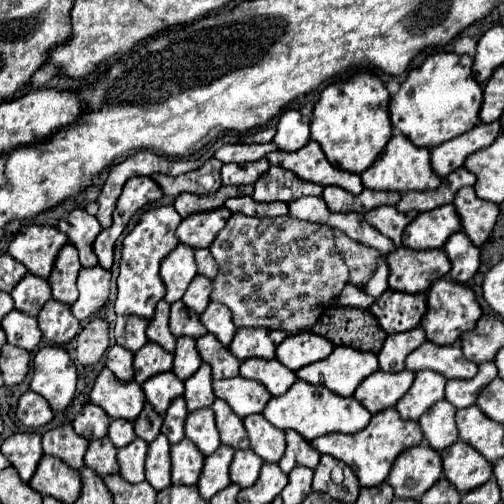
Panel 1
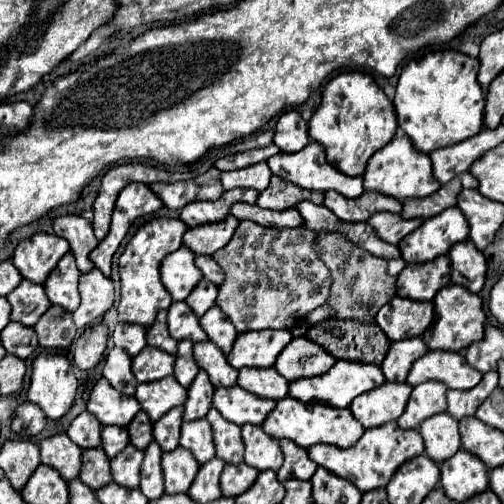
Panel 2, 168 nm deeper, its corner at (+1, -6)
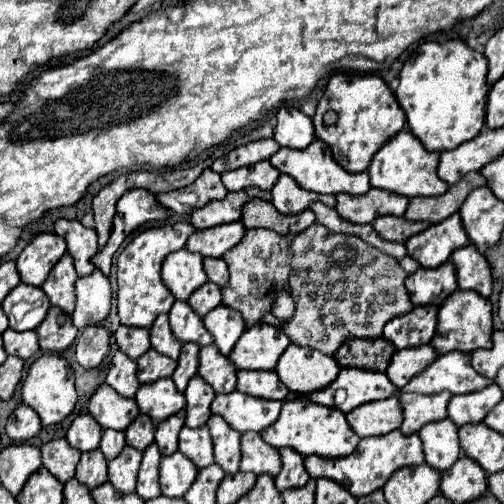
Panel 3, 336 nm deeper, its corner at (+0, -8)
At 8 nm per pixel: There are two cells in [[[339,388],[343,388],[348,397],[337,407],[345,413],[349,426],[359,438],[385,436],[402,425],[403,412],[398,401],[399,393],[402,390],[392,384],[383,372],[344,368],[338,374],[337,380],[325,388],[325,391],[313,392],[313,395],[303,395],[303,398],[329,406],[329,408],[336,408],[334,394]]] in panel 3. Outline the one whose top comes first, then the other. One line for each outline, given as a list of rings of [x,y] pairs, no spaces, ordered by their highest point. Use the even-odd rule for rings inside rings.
[[[344,368],[325,391],[313,392],[313,395],[303,395],[303,398],[317,402],[329,408],[336,408],[334,394],[343,388],[347,398],[337,406],[343,413],[351,412],[358,406],[363,406],[377,400],[386,400],[401,393],[401,389],[390,382],[383,372],[371,372],[358,368]]]
[[[399,395],[377,400],[345,413],[349,426],[359,438],[385,436],[399,429],[403,421]]]

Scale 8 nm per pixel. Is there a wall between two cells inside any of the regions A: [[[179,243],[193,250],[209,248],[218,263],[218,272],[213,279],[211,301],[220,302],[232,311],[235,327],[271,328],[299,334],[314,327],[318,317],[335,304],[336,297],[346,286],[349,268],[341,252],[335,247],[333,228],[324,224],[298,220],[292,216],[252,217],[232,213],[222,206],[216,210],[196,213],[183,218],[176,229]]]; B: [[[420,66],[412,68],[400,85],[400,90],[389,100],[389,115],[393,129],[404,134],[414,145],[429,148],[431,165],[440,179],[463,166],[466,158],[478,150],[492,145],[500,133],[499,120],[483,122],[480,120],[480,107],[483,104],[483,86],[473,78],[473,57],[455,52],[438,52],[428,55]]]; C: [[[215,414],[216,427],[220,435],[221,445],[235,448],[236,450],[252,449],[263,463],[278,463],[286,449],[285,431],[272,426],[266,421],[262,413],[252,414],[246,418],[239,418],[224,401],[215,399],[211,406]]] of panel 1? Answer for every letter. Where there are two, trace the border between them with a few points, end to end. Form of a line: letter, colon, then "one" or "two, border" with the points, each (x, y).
A: two, border (233, 213), (221, 230), (209, 247)
B: two, border (480, 120), (468, 131), (460, 133), (430, 149)
C: two, border (243, 419), (242, 422), (247, 432), (250, 448)

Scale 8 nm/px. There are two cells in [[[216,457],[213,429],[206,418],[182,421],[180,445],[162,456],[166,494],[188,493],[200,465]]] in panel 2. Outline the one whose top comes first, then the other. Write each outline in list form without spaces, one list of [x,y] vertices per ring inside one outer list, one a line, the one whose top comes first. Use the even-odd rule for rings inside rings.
[[[206,418],[182,421],[180,426],[180,446],[193,454],[200,465],[216,457],[213,429]]]
[[[178,446],[162,456],[163,478],[166,494],[188,493],[200,468],[189,450]]]

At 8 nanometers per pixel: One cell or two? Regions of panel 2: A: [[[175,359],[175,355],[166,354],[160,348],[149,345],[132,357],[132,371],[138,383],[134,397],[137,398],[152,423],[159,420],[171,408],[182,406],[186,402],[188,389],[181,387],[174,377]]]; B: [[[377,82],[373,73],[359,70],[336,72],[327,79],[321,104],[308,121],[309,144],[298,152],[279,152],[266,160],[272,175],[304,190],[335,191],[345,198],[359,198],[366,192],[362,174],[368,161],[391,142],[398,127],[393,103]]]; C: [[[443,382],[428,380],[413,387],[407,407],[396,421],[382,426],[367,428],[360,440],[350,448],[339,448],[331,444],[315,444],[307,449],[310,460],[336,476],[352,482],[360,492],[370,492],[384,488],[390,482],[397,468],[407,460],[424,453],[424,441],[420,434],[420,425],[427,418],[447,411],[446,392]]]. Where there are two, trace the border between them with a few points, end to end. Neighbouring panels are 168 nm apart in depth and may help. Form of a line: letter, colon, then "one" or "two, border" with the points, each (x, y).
A: two, border (173, 375), (155, 379), (138, 383)
B: two, border (310, 141), (314, 140), (320, 144), (324, 149), (325, 158), (342, 173), (361, 176)
C: two, border (396, 421), (402, 428), (419, 429)

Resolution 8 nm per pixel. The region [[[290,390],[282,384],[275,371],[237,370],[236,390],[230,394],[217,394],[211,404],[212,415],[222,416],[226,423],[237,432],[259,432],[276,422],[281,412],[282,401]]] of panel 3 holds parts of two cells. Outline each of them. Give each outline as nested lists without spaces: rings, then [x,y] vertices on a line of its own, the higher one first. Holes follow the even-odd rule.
[[[237,370],[236,390],[274,401],[285,401],[290,393],[275,371],[265,370]]]
[[[234,390],[230,394],[217,394],[211,404],[212,415],[222,416],[237,432],[259,432],[276,422],[282,401],[266,400]]]

